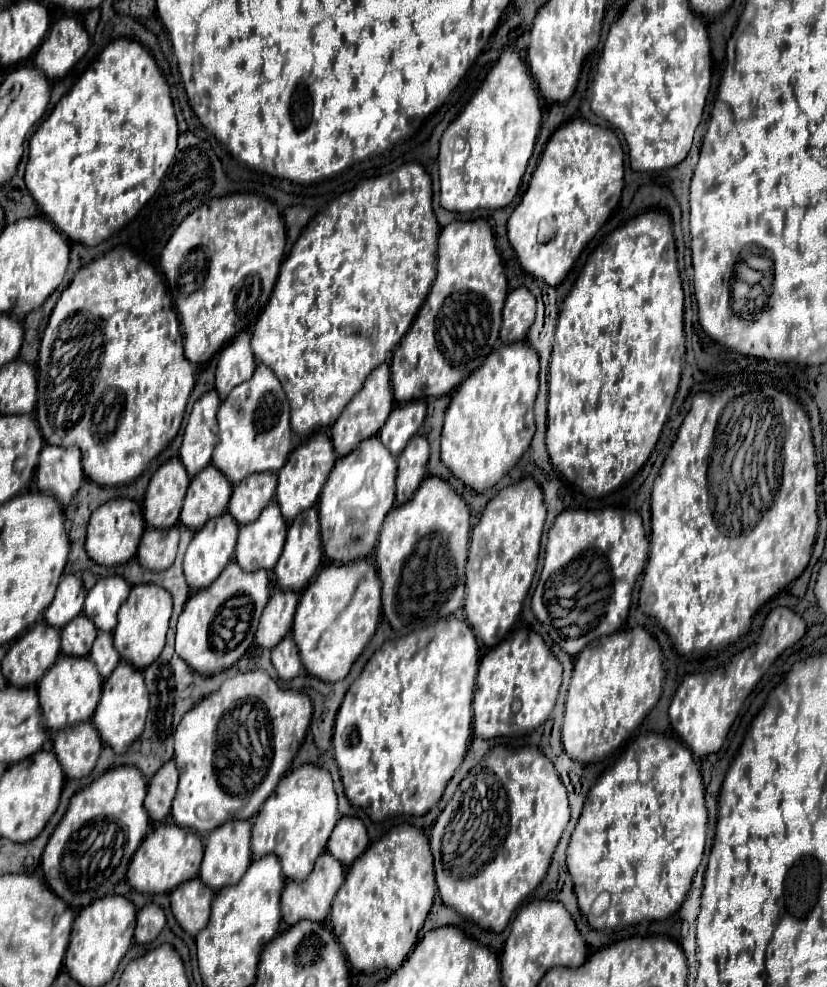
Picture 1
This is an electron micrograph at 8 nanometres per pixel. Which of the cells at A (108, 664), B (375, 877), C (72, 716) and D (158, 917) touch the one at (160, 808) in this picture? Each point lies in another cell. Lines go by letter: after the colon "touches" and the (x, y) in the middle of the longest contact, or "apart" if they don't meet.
A: apart
B: apart
C: apart
D: apart

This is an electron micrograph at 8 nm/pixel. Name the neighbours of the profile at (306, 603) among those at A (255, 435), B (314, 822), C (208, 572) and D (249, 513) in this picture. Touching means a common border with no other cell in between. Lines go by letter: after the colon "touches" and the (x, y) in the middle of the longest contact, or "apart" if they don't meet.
A: apart
B: apart
C: apart
D: apart

